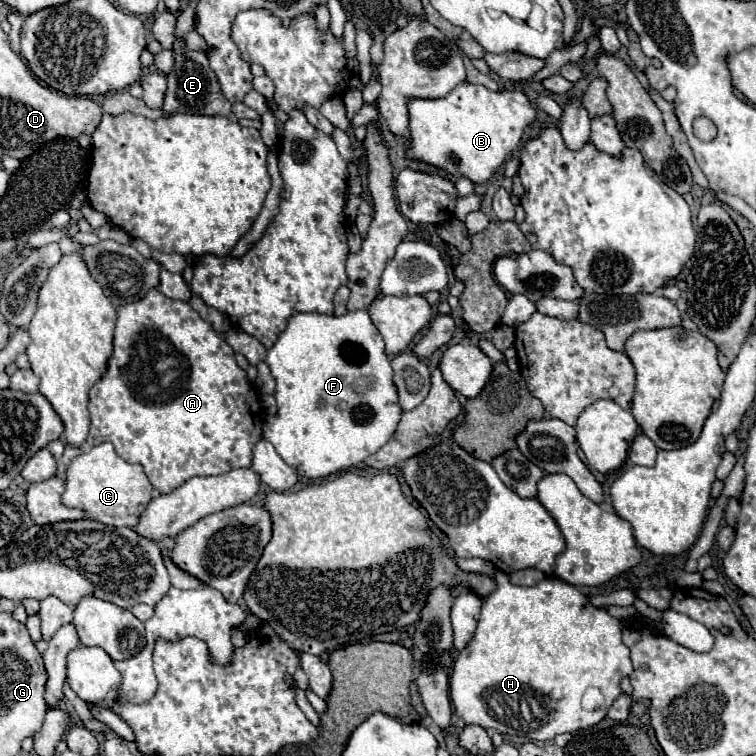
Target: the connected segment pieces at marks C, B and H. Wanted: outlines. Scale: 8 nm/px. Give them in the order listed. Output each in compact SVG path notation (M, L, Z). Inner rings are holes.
M97 444L77 458L71 460L65 472L65 492L61 502L69 508L81 508L87 518L97 520L105 526L127 526L133 528L137 524L139 514L151 500L151 482L147 480L143 468L139 464L127 464L113 450L113 444Z
M461 82L459 86L455 86L445 98L433 100L409 98L407 110L409 110L409 138L407 138L409 146L405 150L405 156L411 160L431 164L439 168L445 176L453 178L467 176L473 184L487 182L495 174L495 170L505 162L505 158L517 150L523 130L535 120L535 108L519 88L491 92L485 86L469 82Z
M497 572L495 582L497 588L483 598L481 622L477 622L473 638L455 656L451 668L449 684L455 714L465 724L495 728L511 736L527 736L533 742L545 742L557 734L583 730L601 722L611 702L621 694L621 678L633 672L629 648L621 642L623 622L609 616L603 608L587 606L583 592L559 578L545 578L535 586L515 586L509 574ZM587 688L597 688L603 694L601 704L593 710L583 706Z

